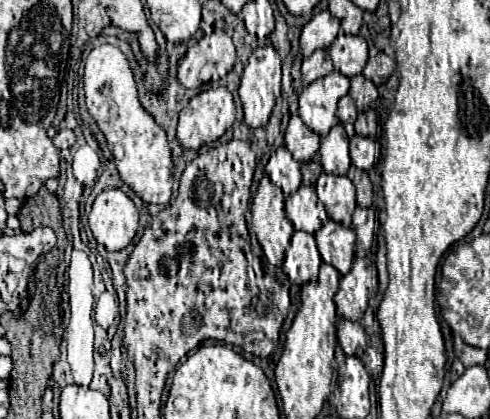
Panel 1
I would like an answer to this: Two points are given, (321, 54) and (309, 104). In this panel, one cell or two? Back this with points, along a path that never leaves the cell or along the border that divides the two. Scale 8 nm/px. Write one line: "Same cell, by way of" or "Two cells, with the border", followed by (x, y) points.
Two cells, with the border (305, 86), (310, 85), (316, 79), (327, 77), (335, 70)

